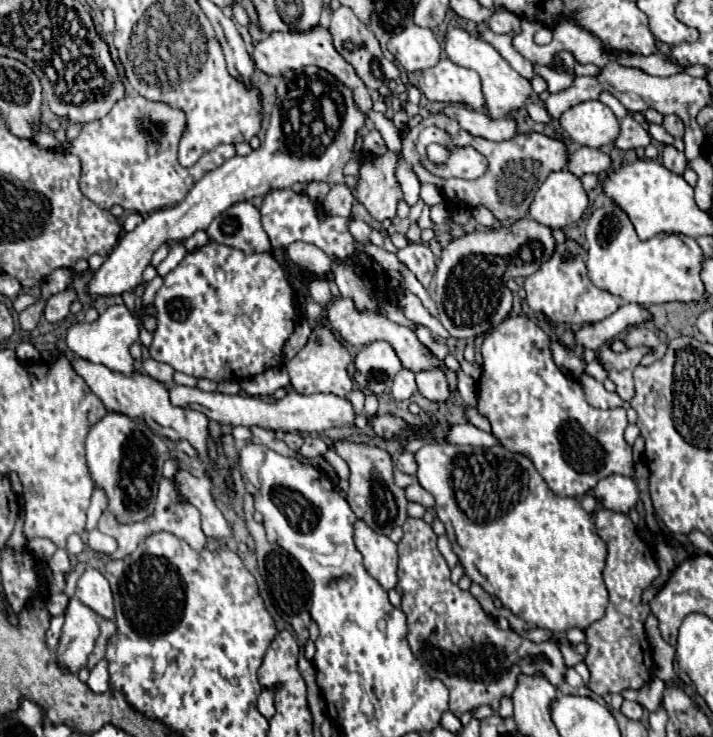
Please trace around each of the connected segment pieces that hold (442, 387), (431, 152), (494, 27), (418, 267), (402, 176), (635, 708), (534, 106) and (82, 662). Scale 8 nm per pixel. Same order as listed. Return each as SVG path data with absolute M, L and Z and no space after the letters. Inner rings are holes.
M434 366L430 370L416 372L416 384L418 384L418 390L422 392L422 396L426 396L428 400L442 402L450 396L448 380L446 380L442 366Z
M434 144L432 148L428 148L426 160L428 160L430 164L444 164L444 162L446 162L446 156L444 156L444 146ZM436 148L438 148L438 150L436 150Z
M496 12L488 20L488 26L496 34L508 34L510 28L518 28L520 26L520 18L516 14L512 14L512 12Z
M408 244L404 250L398 252L400 262L408 266L412 274L422 282L424 288L428 288L434 272L436 272L436 258L432 250L426 244Z
M400 164L400 168L396 168L396 178L398 178L400 186L402 186L406 204L408 206L418 204L418 188L420 188L420 182L414 176L414 172L408 172L408 164Z
M624 700L624 704L622 704L622 714L626 716L626 718L630 718L630 720L640 720L642 718L642 706L638 704L638 702L628 702L628 700Z
M529 102L526 108L533 121L545 124L551 121L550 116L547 114L546 110L540 106L540 104Z
M72 598L66 608L66 622L62 626L62 636L56 648L58 664L64 672L80 672L86 668L88 656L98 638L98 616Z

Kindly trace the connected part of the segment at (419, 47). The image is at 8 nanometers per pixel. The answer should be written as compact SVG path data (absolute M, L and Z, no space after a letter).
M410 24L408 28L404 28L404 32L392 36L388 50L390 54L394 54L396 64L406 72L432 68L442 54L440 42L436 40L434 32L416 24Z

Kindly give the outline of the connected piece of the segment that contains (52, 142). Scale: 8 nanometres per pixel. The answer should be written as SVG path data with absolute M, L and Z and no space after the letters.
M43 131L35 134L32 140L46 150L55 149L59 145L58 140L51 131Z

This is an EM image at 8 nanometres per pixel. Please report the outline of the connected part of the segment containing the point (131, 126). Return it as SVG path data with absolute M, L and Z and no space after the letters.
M128 94L118 100L104 118L86 124L72 142L70 152L82 162L82 194L100 208L118 204L124 210L138 214L176 206L184 200L196 180L236 154L232 144L220 144L216 150L204 154L198 164L190 168L180 166L176 152L186 126L186 114L166 102L152 102L140 94Z

